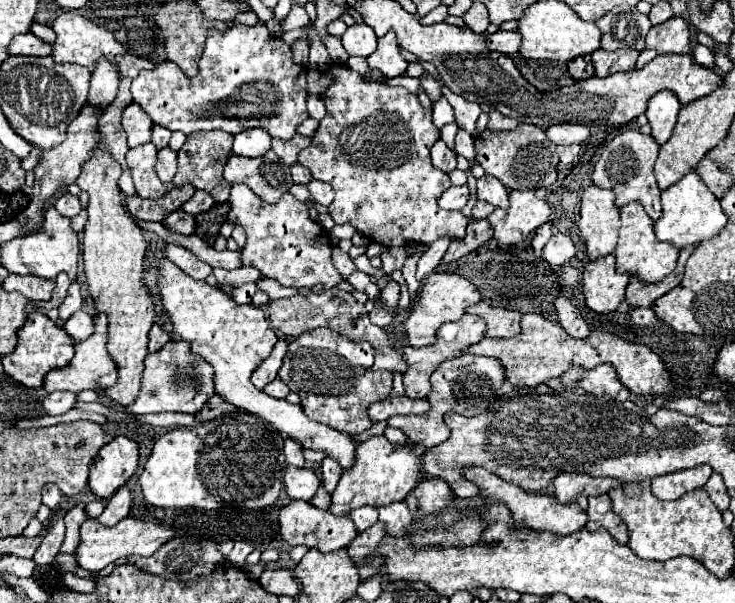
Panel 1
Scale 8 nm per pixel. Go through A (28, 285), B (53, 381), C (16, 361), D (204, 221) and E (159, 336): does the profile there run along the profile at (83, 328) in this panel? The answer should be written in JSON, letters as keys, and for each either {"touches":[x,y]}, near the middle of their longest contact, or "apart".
{"A":"apart","B":{"touches":[91,334]},"C":{"touches":[67,334]},"D":"apart","E":"apart"}

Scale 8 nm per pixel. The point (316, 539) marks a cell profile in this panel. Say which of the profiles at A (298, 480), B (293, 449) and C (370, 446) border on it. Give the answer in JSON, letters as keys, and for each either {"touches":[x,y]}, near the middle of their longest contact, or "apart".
{"A":{"touches":[302,500]},"B":"apart","C":{"touches":[336,515]}}

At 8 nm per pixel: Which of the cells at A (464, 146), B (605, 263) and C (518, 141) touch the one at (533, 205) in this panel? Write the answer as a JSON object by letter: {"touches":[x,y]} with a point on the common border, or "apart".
{"A":"apart","B":"apart","C":{"touches":[523,190]}}

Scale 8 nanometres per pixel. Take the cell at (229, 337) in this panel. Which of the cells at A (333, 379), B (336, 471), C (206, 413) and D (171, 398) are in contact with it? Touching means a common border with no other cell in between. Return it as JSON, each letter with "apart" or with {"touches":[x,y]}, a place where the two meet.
{"A":{"touches":[323,422]},"B":{"touches":[336,461]},"C":{"touches":[226,401]},"D":{"touches":[201,359]}}

